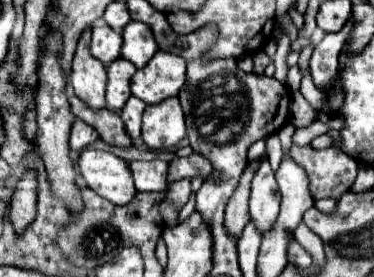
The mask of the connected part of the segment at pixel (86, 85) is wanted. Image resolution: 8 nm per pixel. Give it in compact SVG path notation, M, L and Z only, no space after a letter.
M91 27L83 31L83 37L77 43L69 85L73 87L73 93L79 99L83 99L91 109L103 109L107 73L105 65L101 65L101 61L91 57L89 43L91 43Z

